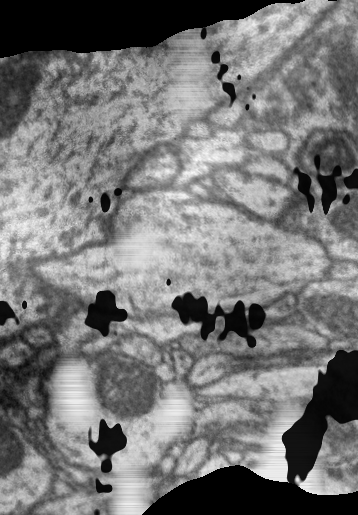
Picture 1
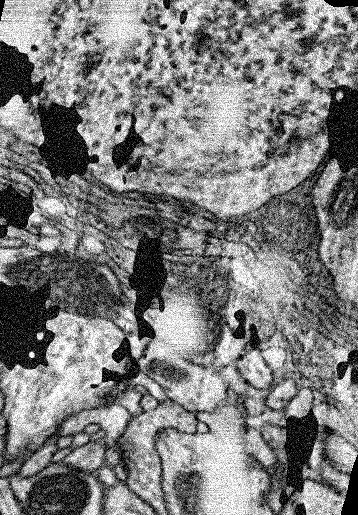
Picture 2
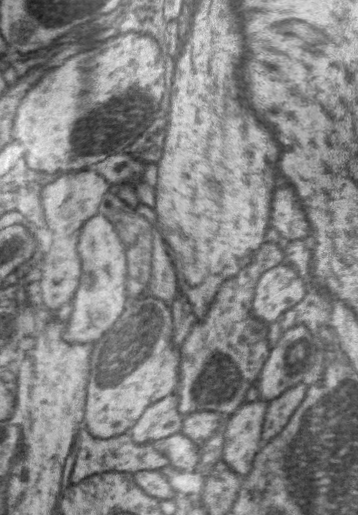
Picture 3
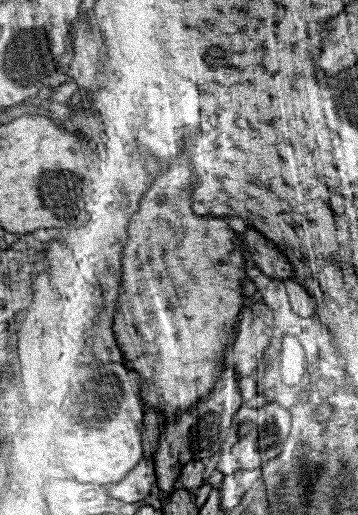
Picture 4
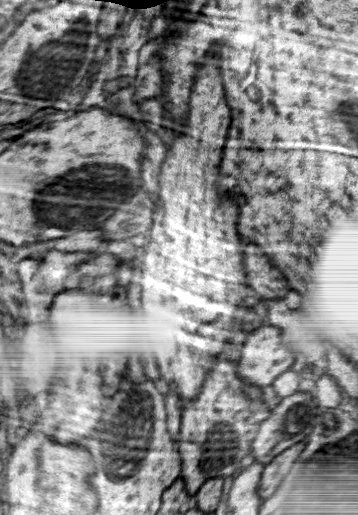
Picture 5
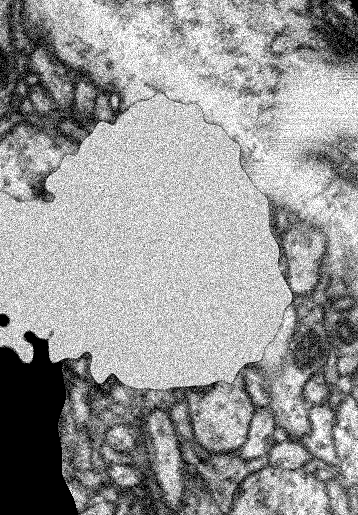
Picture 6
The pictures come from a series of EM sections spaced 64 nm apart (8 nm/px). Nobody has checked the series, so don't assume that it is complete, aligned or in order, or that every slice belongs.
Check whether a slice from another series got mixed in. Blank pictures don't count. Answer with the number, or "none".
2

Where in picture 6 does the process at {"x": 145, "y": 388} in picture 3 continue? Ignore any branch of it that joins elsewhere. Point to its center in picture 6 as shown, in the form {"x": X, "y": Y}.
{"x": 222, "y": 409}

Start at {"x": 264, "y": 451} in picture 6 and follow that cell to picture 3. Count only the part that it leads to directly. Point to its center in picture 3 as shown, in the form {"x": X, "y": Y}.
{"x": 158, "y": 421}

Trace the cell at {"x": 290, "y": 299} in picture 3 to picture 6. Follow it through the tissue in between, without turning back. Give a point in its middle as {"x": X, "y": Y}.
{"x": 305, "y": 247}

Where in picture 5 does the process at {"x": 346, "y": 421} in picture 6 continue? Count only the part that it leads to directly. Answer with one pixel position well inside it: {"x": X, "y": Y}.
{"x": 242, "y": 507}

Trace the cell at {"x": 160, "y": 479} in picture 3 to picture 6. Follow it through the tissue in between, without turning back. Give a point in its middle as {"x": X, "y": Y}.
{"x": 289, "y": 454}

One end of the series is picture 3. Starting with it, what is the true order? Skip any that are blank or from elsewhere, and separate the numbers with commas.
3, 5, 1, 4, 6

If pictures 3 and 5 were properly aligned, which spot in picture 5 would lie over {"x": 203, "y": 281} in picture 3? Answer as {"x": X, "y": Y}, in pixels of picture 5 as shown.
{"x": 186, "y": 343}

